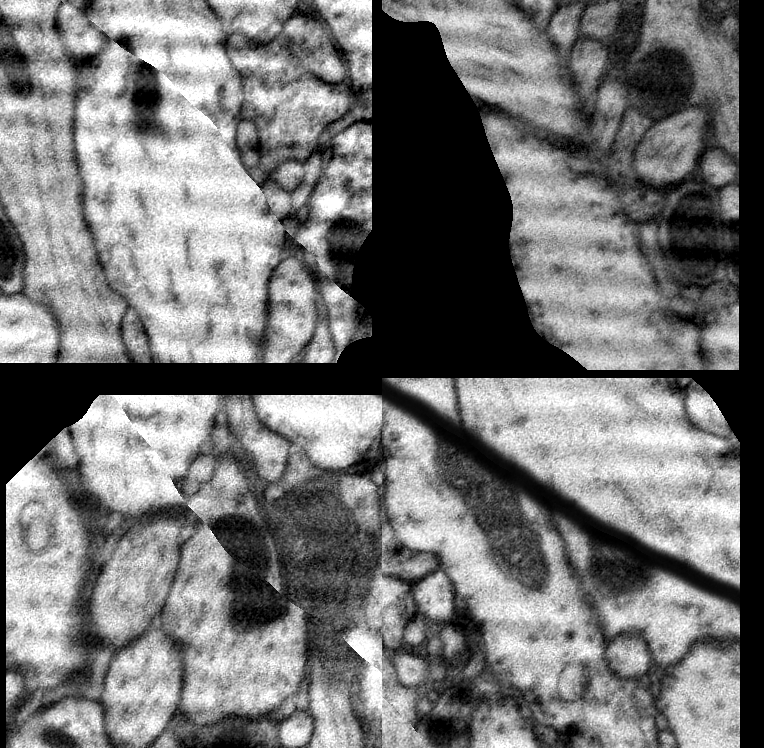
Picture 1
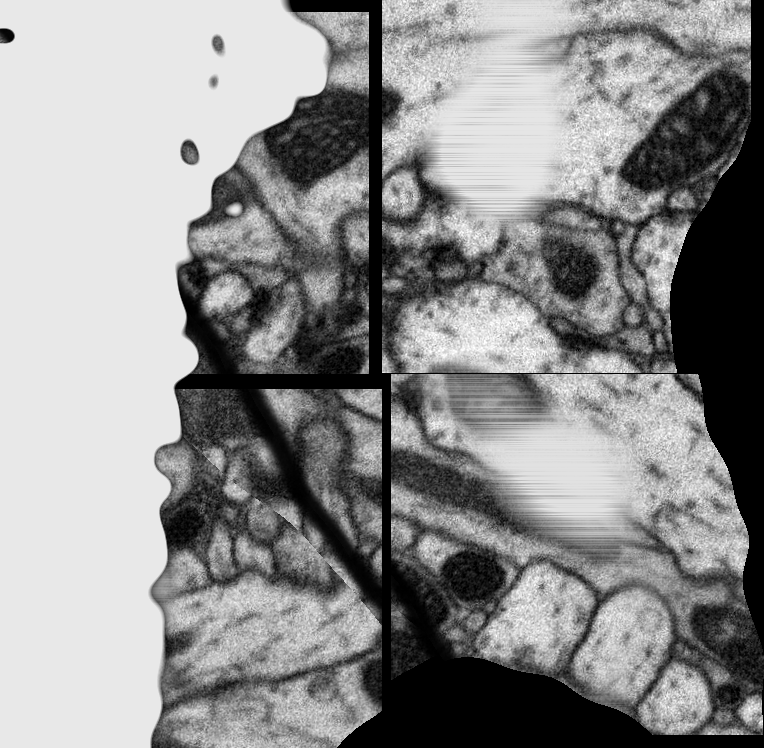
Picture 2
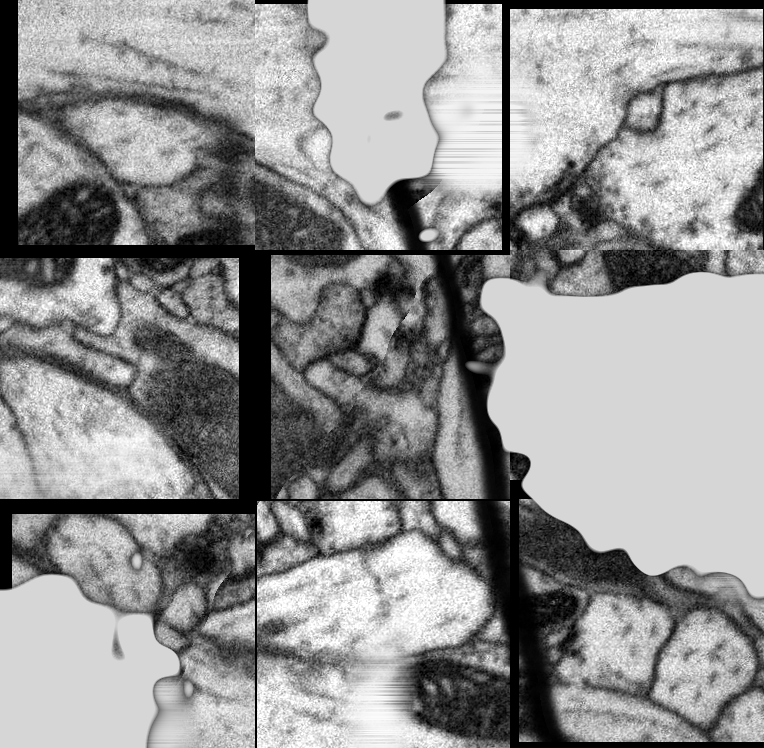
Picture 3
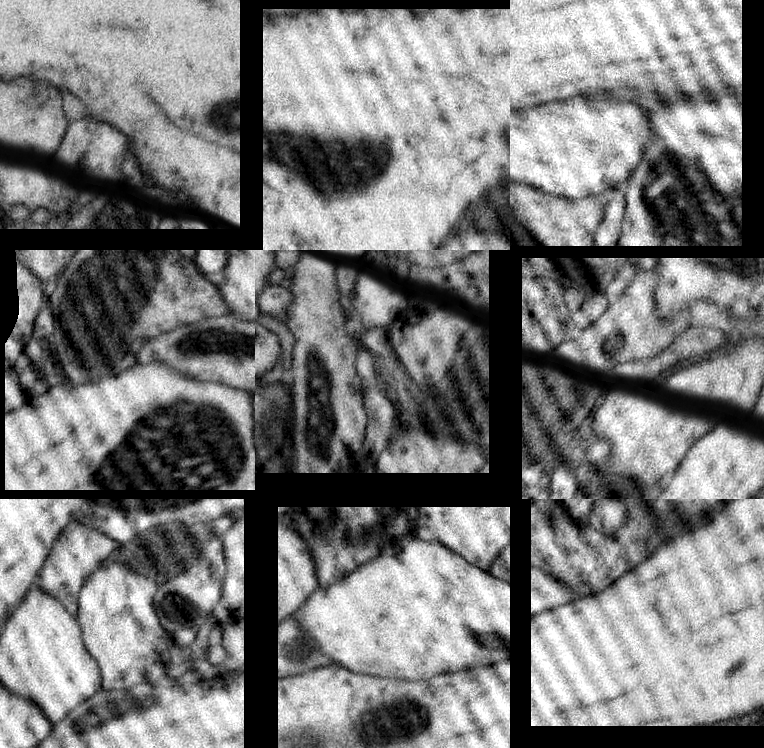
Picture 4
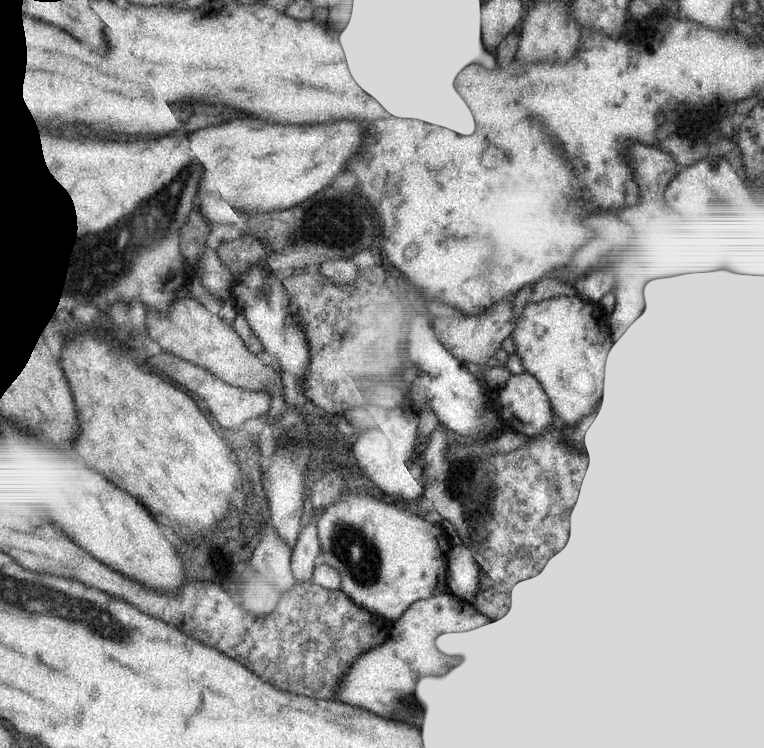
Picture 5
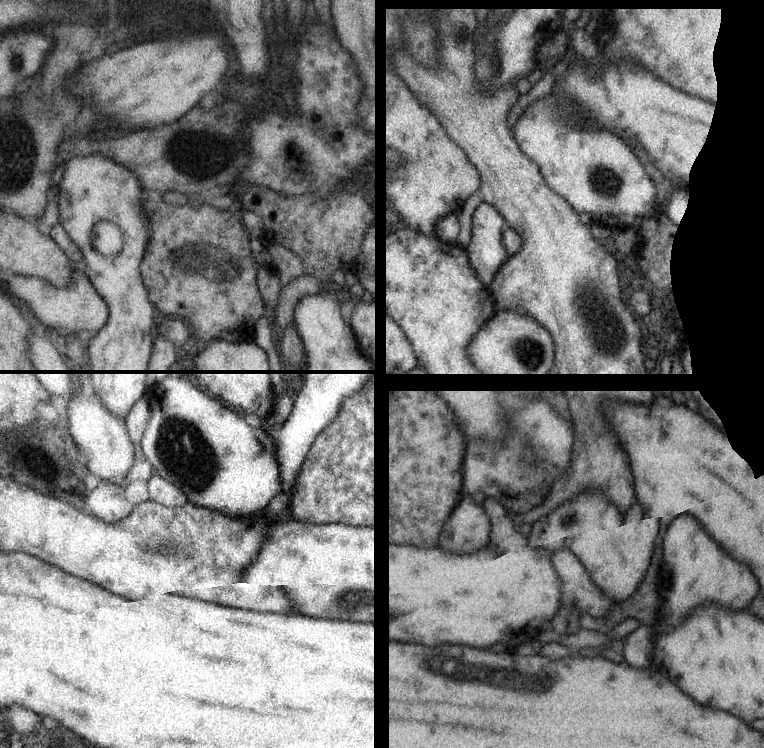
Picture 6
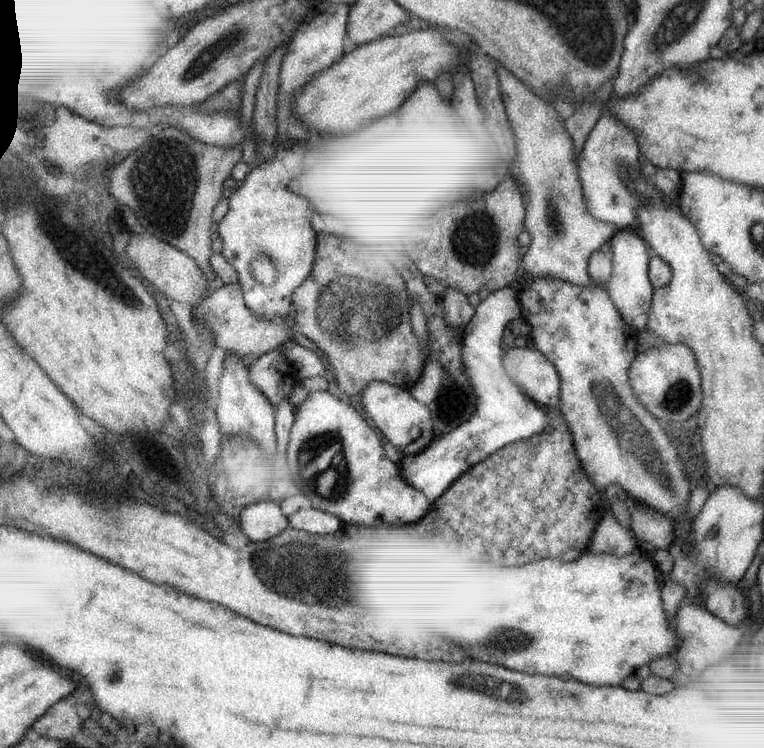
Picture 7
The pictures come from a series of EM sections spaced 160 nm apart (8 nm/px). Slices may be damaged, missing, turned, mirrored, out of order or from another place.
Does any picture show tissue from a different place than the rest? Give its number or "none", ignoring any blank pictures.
none

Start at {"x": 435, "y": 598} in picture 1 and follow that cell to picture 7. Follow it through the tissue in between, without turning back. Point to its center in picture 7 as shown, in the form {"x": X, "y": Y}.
{"x": 503, "y": 414}

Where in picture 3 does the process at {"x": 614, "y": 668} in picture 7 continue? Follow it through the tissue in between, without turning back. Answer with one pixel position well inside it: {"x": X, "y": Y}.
{"x": 396, "y": 601}

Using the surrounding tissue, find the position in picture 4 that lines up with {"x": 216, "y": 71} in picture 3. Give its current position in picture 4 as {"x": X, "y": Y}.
{"x": 553, "y": 73}

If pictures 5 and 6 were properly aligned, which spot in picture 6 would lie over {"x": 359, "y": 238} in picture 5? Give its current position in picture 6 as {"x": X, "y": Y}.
{"x": 198, "y": 169}

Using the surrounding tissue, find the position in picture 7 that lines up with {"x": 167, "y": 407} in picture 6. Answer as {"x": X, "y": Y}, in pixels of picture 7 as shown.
{"x": 317, "y": 435}

